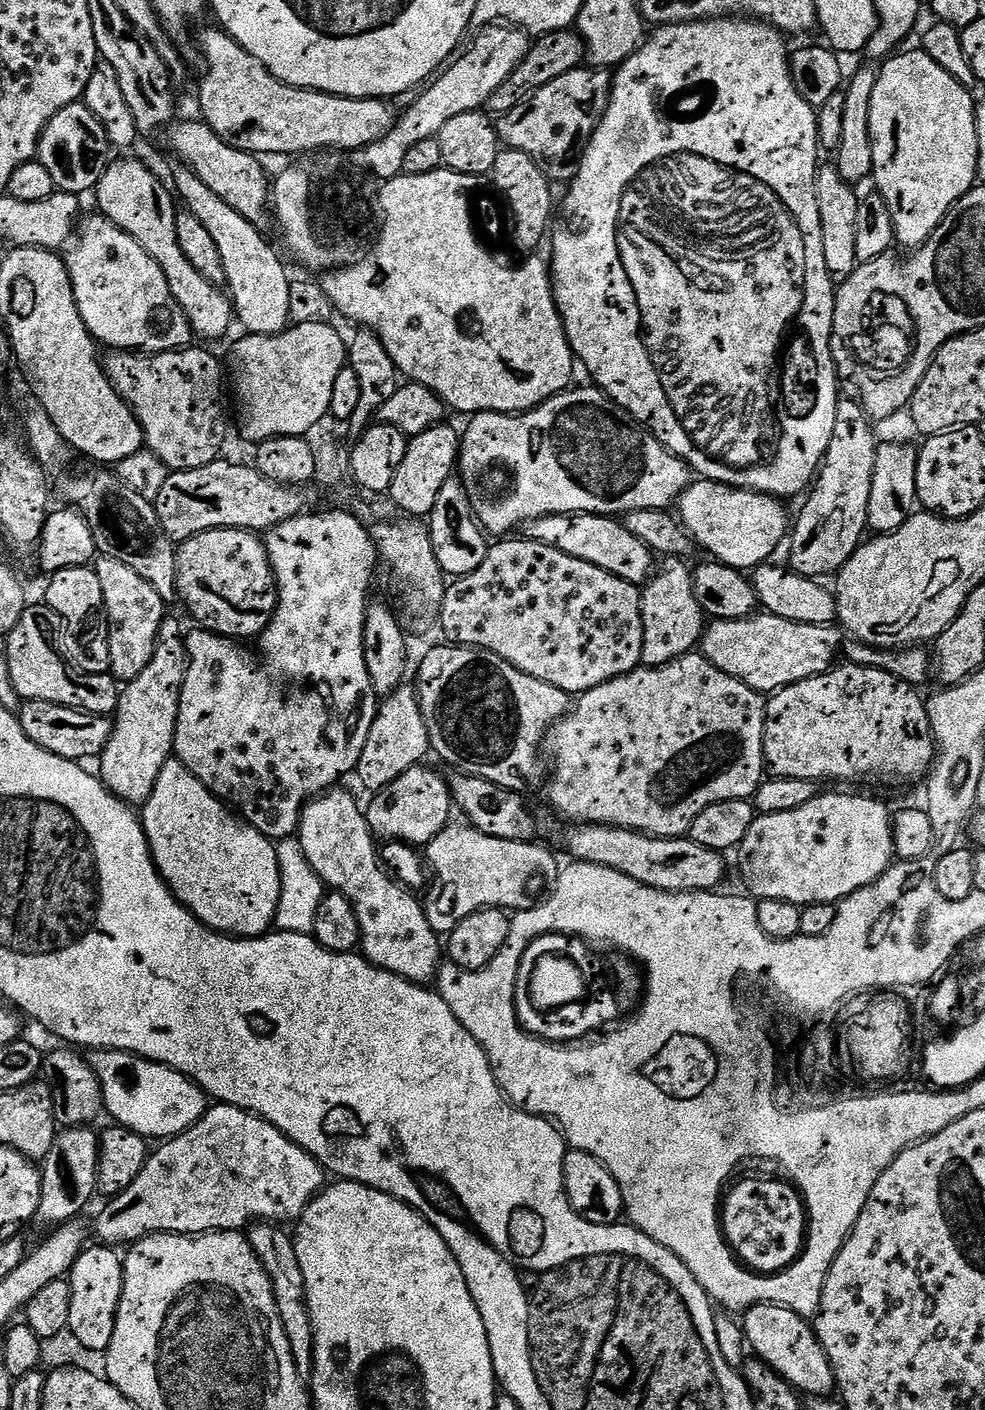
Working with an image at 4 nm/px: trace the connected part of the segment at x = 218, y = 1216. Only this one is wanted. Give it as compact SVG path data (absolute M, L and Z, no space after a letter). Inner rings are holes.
M213 1103L202 1119L194 1126L190 1126L190 1130L173 1136L171 1140L163 1141L157 1148L160 1149L157 1152L155 1149L149 1155L142 1174L138 1174L138 1178L134 1178L134 1182L130 1182L130 1186L126 1190L122 1190L122 1194L111 1197L105 1203L108 1205L101 1210L100 1217L96 1220L96 1232L94 1228L95 1239L97 1236L96 1240L101 1245L124 1244L123 1246L131 1246L137 1240L143 1240L145 1236L155 1236L161 1232L171 1232L174 1236L198 1236L205 1232L240 1232L247 1229L253 1222L284 1222L280 1220L296 1222L299 1221L309 1202L322 1191L326 1184L325 1169L306 1149L299 1148L289 1136L279 1132L270 1122L266 1122L252 1112L247 1112L244 1108L235 1108L232 1104Z

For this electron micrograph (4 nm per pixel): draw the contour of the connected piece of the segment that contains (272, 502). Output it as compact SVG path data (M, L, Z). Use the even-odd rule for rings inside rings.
M221 458L194 470L169 471L160 483L154 507L162 530L173 542L183 542L215 528L243 528L249 532L264 534L268 529L275 528L290 518L305 515L311 509L308 507L312 504L312 490L308 486L291 488L285 484L270 482L270 478L266 478L255 466L248 465L247 468L244 464L235 464L232 460Z

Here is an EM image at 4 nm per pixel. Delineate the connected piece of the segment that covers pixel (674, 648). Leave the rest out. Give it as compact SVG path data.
M669 556L663 561L664 569L657 571L643 585L640 594L640 605L642 606L642 658L641 665L646 668L657 668L663 664L674 662L679 656L686 656L690 652L697 651L698 645L703 641L706 627L706 613L698 602L698 598L692 589L691 567L687 568L685 561L678 556Z

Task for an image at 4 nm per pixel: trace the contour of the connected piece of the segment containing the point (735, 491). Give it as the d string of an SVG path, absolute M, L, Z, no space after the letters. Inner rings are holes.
M697 479L689 484L678 501L678 519L689 536L697 545L700 544L709 552L713 561L741 570L755 570L761 564L769 563L780 543L785 543L790 532L790 516L784 509L785 501L764 492L751 492L745 488L731 488L728 484L719 484L713 480Z

